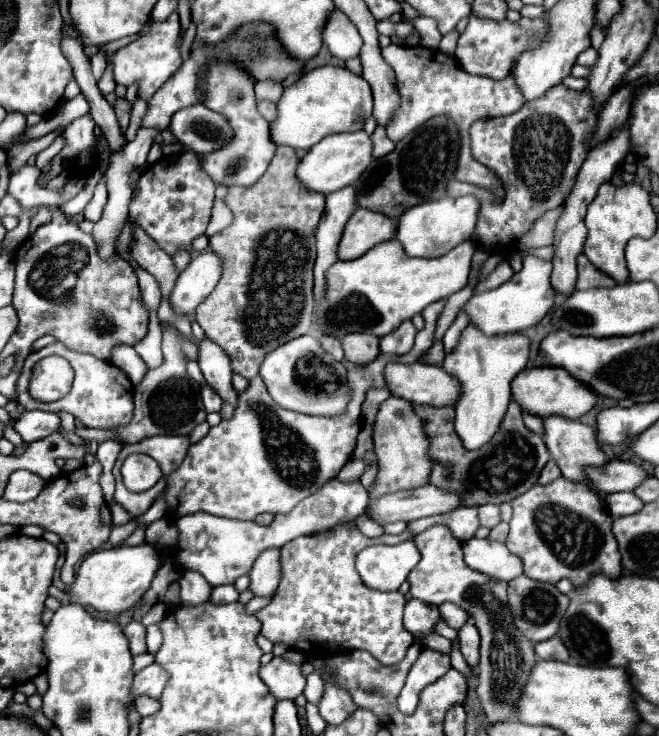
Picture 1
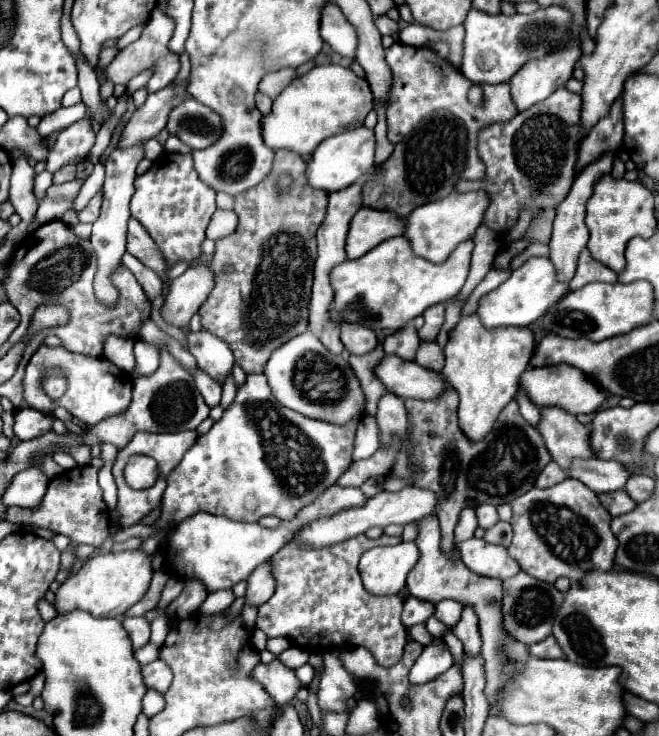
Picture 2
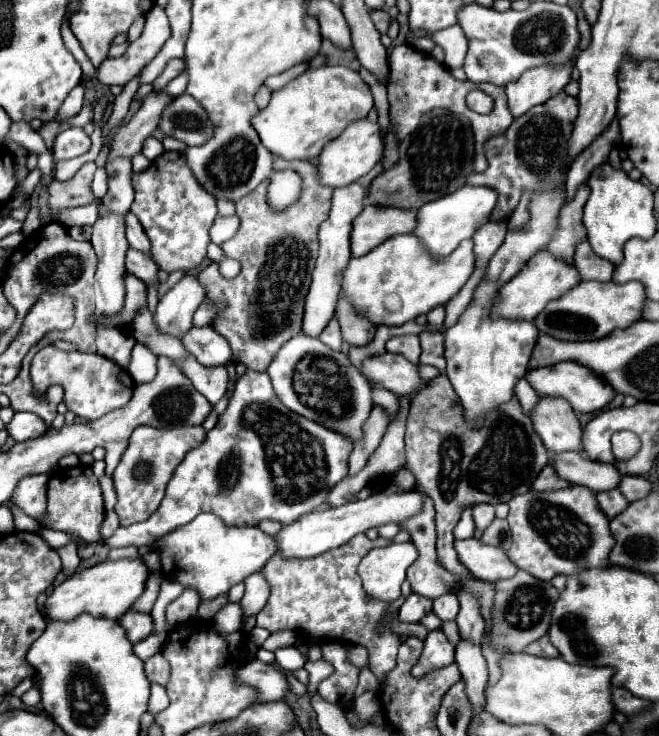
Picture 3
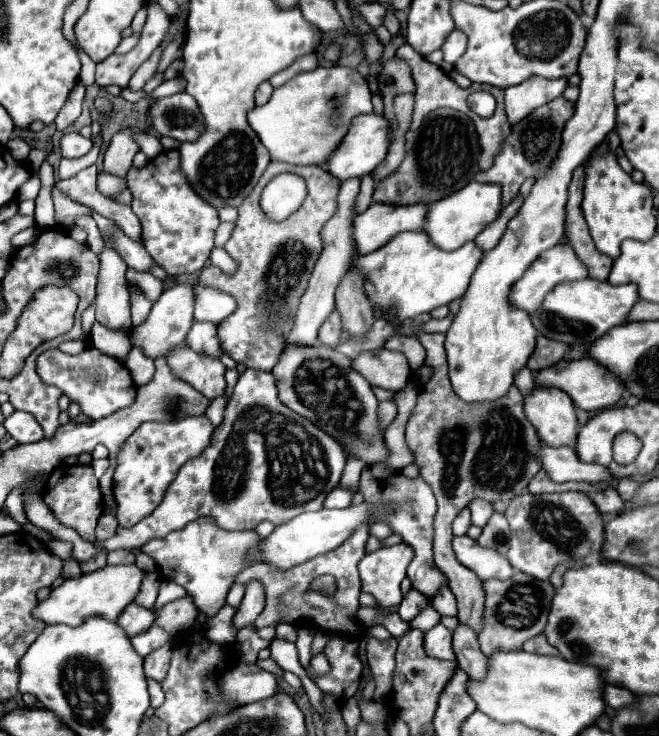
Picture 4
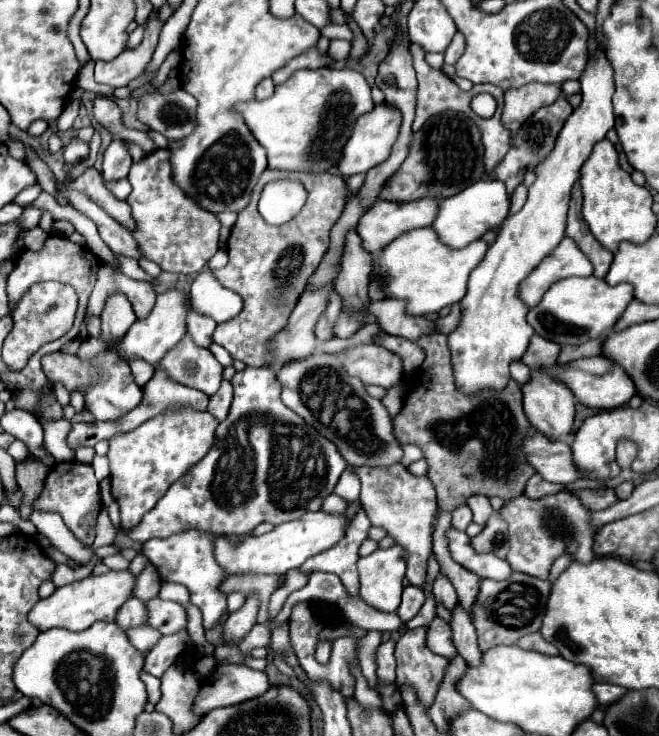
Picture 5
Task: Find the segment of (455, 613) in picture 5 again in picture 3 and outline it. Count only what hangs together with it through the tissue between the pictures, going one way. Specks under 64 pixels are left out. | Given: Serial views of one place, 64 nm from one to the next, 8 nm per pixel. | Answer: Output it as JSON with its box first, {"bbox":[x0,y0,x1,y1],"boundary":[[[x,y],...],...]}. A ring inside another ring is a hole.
{"bbox":[456,640,488,716],"boundary":[[[460,640],[456,644],[456,664],[462,672],[462,678],[466,680],[466,692],[474,704],[476,716],[476,712],[482,712],[484,688],[488,682],[488,668],[480,644],[474,644],[472,640]]]}

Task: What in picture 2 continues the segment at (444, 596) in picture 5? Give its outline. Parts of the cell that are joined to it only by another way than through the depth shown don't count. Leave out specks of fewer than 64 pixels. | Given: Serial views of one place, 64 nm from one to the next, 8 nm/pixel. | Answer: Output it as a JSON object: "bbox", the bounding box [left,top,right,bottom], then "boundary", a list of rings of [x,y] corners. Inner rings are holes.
{"bbox":[436,600,462,626],"boundary":[[[440,600],[436,604],[436,618],[448,626],[456,626],[456,622],[460,620],[460,612],[462,604],[456,600]]]}

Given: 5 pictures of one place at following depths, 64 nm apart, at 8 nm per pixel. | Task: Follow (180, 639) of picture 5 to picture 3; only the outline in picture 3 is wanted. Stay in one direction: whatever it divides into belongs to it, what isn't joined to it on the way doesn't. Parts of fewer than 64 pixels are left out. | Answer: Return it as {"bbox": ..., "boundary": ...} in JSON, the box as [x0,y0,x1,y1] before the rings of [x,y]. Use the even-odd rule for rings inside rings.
{"bbox":[144,652,170,686],"boundary":[[[162,652],[154,654],[152,658],[148,658],[146,664],[144,664],[144,670],[146,670],[146,676],[148,676],[150,682],[156,682],[160,686],[164,686],[168,682],[168,676],[170,676],[168,674],[168,662],[162,656]]]}

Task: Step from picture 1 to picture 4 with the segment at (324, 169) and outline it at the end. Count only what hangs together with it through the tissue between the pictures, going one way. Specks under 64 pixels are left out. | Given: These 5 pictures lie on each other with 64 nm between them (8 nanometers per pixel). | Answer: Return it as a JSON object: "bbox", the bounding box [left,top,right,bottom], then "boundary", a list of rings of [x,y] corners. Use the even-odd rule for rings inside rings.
{"bbox":[328,112,390,182],"boundary":[[[370,112],[370,114],[356,116],[356,120],[352,122],[352,128],[344,136],[340,148],[336,148],[336,152],[332,152],[332,160],[328,160],[328,170],[332,172],[332,176],[336,176],[342,182],[348,178],[354,178],[354,176],[366,176],[386,158],[388,144],[390,144],[388,140],[390,140],[390,122],[382,114]]]}

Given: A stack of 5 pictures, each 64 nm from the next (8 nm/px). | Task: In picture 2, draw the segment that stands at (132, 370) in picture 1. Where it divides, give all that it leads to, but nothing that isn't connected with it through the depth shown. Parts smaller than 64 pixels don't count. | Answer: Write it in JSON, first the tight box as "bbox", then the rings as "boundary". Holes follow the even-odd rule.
{"bbox":[102,336,136,372],"boundary":[[[106,336],[104,338],[104,346],[102,346],[102,356],[106,360],[112,360],[112,364],[116,364],[118,368],[122,368],[124,372],[132,372],[132,368],[136,366],[136,358],[132,352],[134,340],[132,338],[122,338],[122,336]]]}

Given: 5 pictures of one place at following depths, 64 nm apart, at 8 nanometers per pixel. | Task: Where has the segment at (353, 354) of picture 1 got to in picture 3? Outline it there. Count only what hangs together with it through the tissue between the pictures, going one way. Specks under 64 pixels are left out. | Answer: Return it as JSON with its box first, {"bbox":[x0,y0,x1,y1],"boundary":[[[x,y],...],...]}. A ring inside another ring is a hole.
{"bbox":[336,294,376,346],"boundary":[[[340,294],[340,298],[338,298],[336,316],[338,316],[340,328],[342,328],[344,342],[354,344],[354,346],[364,346],[364,344],[368,344],[368,342],[374,338],[376,326],[374,326],[368,318],[360,316],[360,314],[356,312],[354,304],[350,304],[342,294]]]}

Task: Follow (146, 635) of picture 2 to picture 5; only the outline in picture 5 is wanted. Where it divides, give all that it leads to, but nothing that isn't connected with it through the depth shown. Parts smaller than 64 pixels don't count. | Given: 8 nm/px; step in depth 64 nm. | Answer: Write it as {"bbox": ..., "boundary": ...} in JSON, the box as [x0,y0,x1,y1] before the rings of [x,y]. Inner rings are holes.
{"bbox":[116,596,146,630],"boundary":[[[134,596],[128,598],[116,614],[116,624],[124,630],[134,628],[134,626],[142,626],[144,620],[146,620],[146,604]]]}

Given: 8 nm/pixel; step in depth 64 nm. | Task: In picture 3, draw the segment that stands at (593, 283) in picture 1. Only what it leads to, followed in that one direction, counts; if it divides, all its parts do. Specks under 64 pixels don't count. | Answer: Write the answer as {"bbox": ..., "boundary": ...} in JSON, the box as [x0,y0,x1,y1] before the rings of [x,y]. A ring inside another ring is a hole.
{"bbox":[574,240,614,282],"boundary":[[[588,240],[580,242],[574,252],[574,264],[580,270],[584,280],[600,280],[600,282],[610,282],[614,264],[608,260],[602,260],[588,244]]]}

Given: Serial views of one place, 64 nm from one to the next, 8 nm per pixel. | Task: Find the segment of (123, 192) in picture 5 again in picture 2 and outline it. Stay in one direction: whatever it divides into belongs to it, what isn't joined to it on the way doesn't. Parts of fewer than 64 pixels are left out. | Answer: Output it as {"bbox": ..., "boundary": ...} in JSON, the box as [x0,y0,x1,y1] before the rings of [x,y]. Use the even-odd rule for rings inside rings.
{"bbox":[74,162,104,210],"boundary":[[[98,162],[98,164],[94,166],[92,176],[84,182],[84,186],[82,186],[82,190],[80,190],[80,196],[76,198],[74,210],[82,210],[92,196],[96,196],[98,192],[102,192],[102,184],[104,184],[104,166]]]}

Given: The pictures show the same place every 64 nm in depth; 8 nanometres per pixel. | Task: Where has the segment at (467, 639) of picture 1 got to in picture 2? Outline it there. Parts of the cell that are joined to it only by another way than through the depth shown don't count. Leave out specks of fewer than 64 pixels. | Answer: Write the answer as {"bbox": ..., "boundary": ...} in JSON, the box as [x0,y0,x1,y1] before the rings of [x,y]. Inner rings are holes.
{"bbox":[454,606,482,654],"boundary":[[[464,606],[462,610],[462,618],[460,624],[454,626],[454,634],[462,640],[464,644],[464,652],[466,654],[478,654],[482,640],[480,640],[480,628],[478,628],[478,616],[474,612],[472,606]]]}

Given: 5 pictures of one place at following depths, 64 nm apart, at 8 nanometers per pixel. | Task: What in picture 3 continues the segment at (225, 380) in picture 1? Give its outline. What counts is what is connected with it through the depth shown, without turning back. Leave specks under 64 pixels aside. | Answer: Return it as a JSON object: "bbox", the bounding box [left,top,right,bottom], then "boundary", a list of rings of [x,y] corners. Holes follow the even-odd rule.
{"bbox":[182,326,232,366],"boundary":[[[194,326],[190,332],[186,332],[182,344],[190,354],[196,356],[196,360],[208,366],[228,364],[232,358],[228,342],[212,326]]]}

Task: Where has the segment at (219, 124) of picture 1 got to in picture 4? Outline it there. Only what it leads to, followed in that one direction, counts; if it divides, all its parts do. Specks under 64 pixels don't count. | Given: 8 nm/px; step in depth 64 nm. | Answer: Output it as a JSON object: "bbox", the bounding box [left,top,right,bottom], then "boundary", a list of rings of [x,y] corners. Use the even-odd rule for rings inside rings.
{"bbox":[148,92,204,142],"boundary":[[[186,92],[154,100],[148,116],[152,128],[160,136],[170,136],[178,142],[196,140],[196,136],[204,132],[204,120],[200,116],[198,104]]]}

